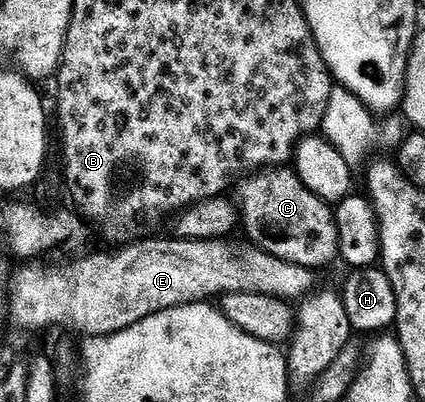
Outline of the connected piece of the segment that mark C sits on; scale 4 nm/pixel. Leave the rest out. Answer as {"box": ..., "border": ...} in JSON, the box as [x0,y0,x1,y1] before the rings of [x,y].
{"box":[237,168,339,272],"border":[[[263,168],[252,178],[247,178],[239,186],[237,210],[241,215],[241,230],[248,234],[250,241],[272,257],[294,266],[302,266],[311,272],[314,266],[327,266],[339,258],[339,241],[334,209],[309,190],[291,168]]]}

